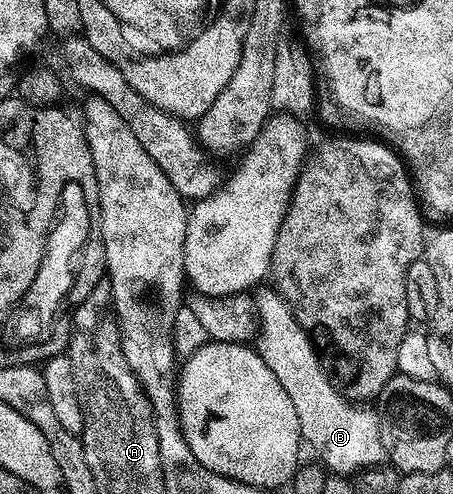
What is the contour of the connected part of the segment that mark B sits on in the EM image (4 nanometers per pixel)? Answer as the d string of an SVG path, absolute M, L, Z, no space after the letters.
M272 288L256 291L257 320L259 329L255 349L261 359L275 372L275 380L283 384L291 404L295 404L295 416L299 416L302 439L318 454L320 465L337 476L353 476L369 466L380 466L386 461L381 429L372 409L346 402L329 383L325 369L321 367L318 351L312 338L295 320L289 306Z

